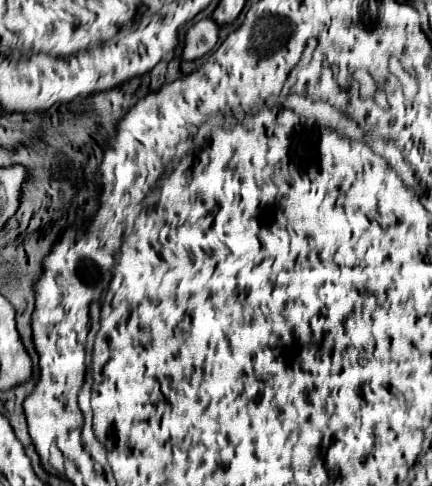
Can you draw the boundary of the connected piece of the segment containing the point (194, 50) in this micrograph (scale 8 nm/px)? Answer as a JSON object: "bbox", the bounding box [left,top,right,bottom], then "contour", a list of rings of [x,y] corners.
{"bbox":[182,19,218,61],"contour":[[[200,19],[186,31],[182,59],[194,61],[204,57],[216,45],[216,41],[218,41],[218,25],[214,23],[214,19]]]}

